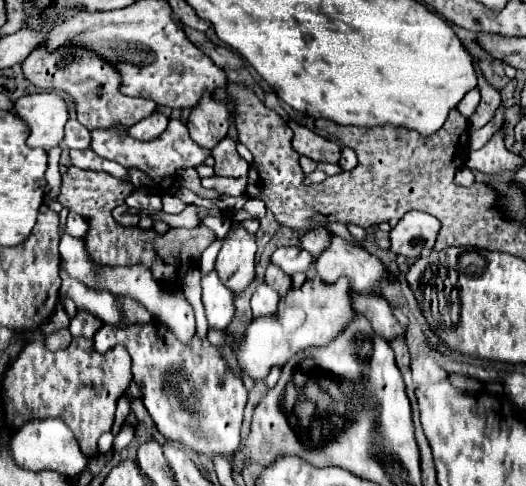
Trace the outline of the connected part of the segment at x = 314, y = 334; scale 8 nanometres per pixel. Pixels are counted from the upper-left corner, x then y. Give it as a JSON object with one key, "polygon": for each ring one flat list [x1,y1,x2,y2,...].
{"polygon":[[342,278,334,284,314,282,310,286,314,288,310,290,312,294,308,294,308,300,304,300,304,304,300,304,298,288,292,288,284,298,280,298,278,312,274,316,254,318,248,324,246,338,242,340,240,350,236,354,242,372,256,380,266,378,274,366,286,364,296,352,306,350,310,346,330,344,330,340,334,340,334,336,338,336,338,332,358,314,356,308,352,306,354,288,350,280]]}

